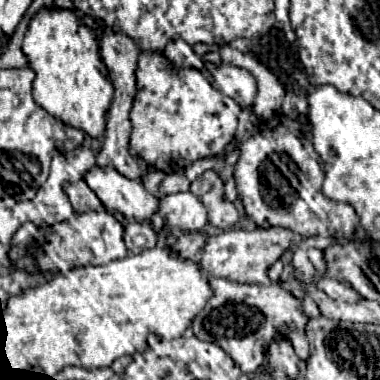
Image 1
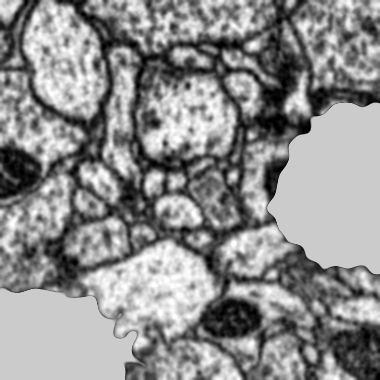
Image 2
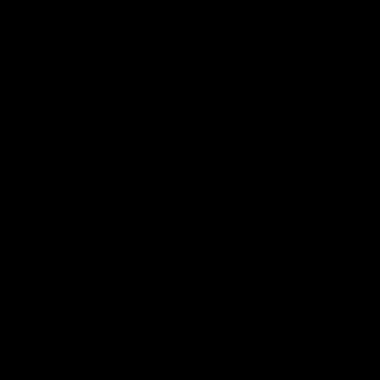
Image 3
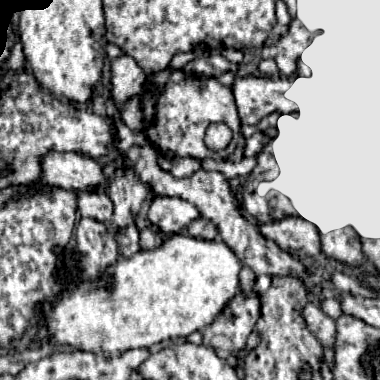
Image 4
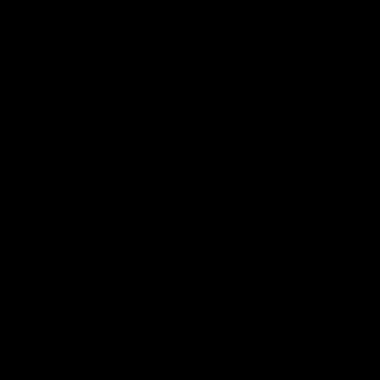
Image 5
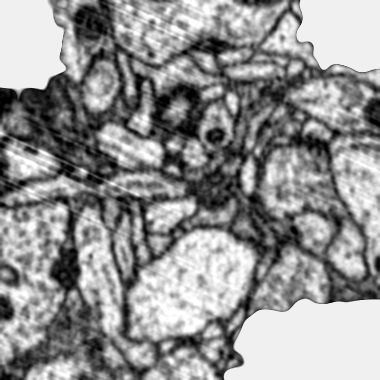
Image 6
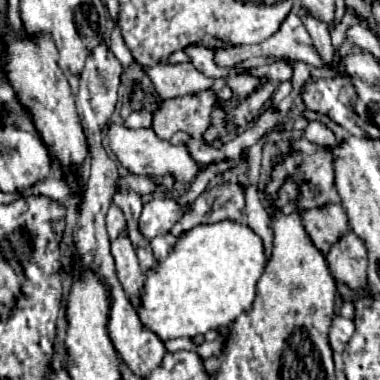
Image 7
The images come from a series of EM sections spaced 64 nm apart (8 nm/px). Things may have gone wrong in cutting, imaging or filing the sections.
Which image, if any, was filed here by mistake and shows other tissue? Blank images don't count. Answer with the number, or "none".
none

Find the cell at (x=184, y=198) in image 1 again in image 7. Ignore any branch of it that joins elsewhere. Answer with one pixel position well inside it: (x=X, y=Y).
(x=159, y=216)

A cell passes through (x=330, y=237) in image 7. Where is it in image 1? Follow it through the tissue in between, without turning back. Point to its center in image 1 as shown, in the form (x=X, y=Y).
(x=244, y=256)

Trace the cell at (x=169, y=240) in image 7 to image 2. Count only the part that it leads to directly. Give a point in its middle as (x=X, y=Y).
(x=140, y=234)

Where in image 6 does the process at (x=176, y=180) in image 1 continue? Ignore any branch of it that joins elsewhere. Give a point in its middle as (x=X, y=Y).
(x=194, y=156)

